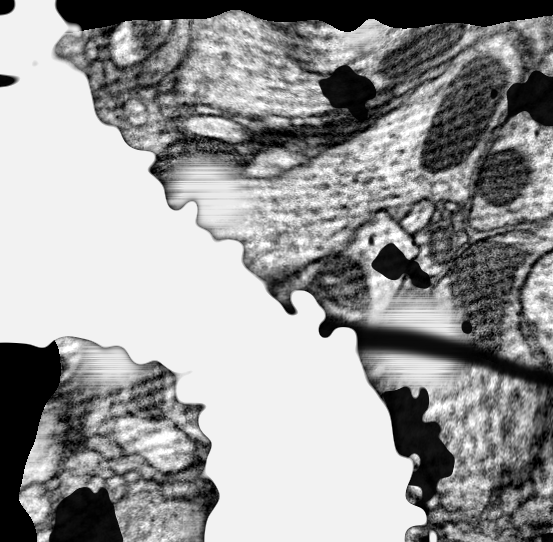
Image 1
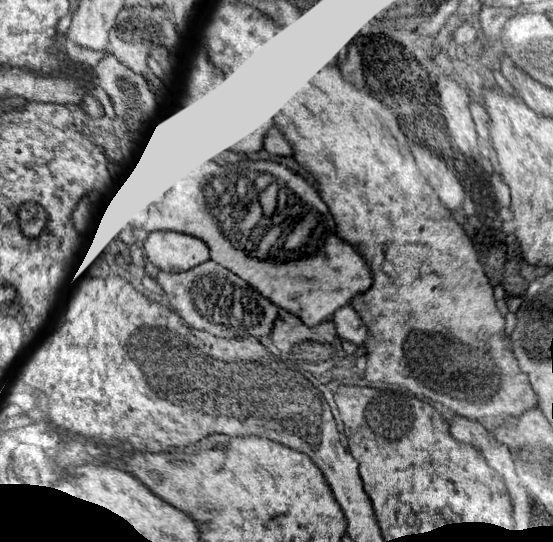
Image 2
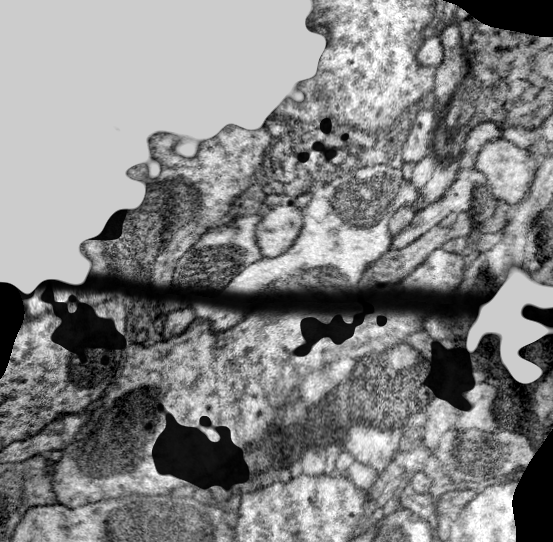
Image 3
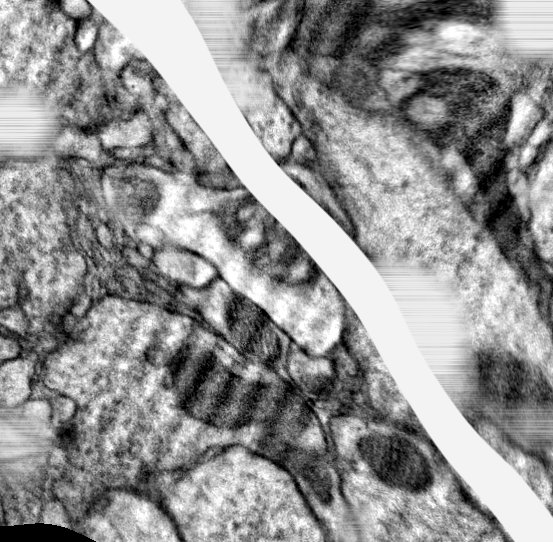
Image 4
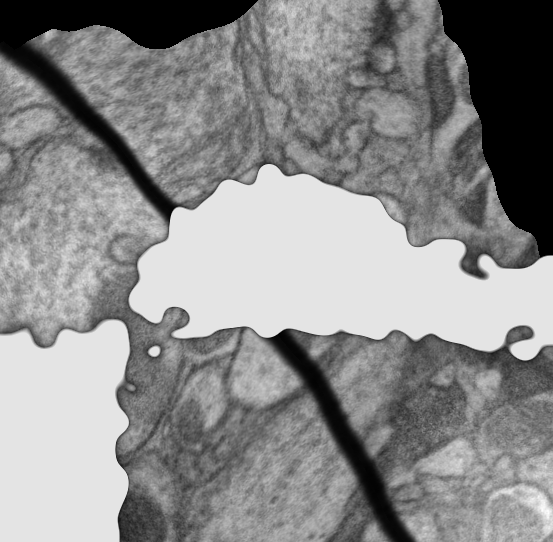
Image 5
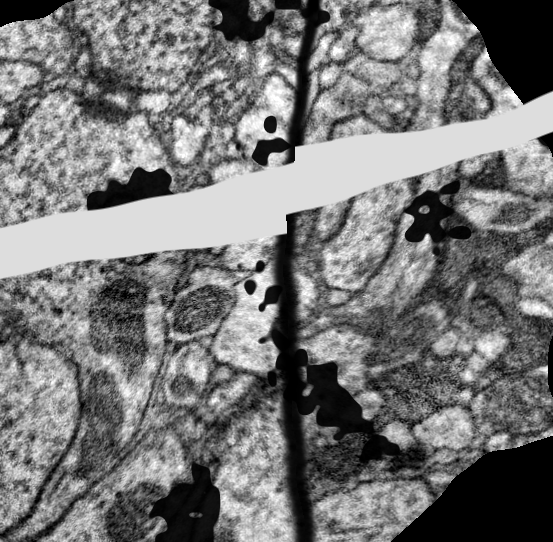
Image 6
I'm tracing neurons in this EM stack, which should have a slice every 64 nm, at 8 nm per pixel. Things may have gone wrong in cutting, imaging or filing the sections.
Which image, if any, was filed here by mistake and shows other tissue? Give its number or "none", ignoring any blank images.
none

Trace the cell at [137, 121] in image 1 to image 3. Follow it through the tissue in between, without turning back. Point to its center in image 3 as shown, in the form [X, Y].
[420, 483]

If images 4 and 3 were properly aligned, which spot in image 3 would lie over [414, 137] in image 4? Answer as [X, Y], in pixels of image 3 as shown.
[378, 342]

